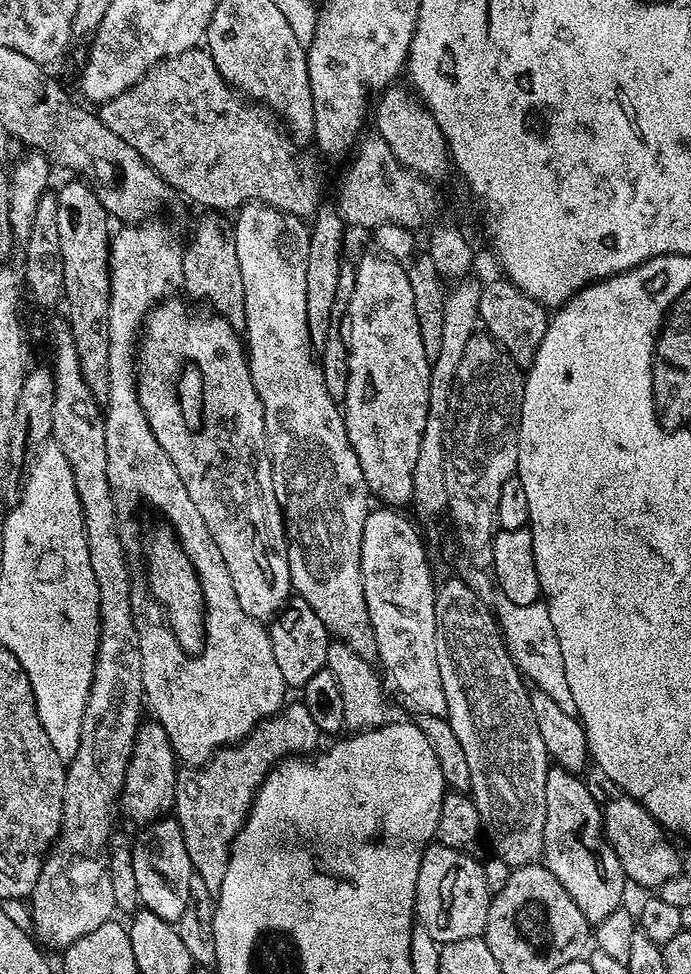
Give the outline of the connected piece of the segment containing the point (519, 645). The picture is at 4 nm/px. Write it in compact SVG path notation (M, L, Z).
M503 598L494 604L494 615L500 625L500 634L512 661L520 670L520 675L535 691L545 692L554 698L565 714L576 716L574 697L570 695L570 685L566 683L566 666L562 666L562 650L558 646L558 634L554 634L554 622L550 622L548 605L537 602L530 606L514 606L514 602Z

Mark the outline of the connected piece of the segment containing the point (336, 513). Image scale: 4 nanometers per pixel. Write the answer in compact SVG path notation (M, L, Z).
M255 202L246 204L235 213L235 216L234 235L238 250L238 266L242 270L246 335L248 335L248 340L246 336L248 369L252 375L254 390L258 390L258 398L262 402L262 410L266 418L266 438L268 439L268 453L272 459L274 494L280 503L280 511L284 514L284 527L288 538L288 561L290 562L292 591L299 599L308 603L310 610L314 610L314 614L318 614L318 618L322 618L322 626L326 626L329 637L349 644L358 654L372 658L376 656L376 639L374 638L374 630L370 626L370 614L366 610L366 598L362 590L362 570L360 569L362 526L370 511L370 503L368 504L370 493L366 478L362 478L362 466L358 466L358 454L354 454L348 441L341 405L334 398L330 398L330 393L326 391L326 382L322 378L322 370L310 342L310 326L306 322L306 262L310 262L310 238L312 234L309 225L303 219L266 204Z

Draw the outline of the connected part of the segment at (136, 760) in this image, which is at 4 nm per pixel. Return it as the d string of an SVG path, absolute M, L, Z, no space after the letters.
M155 722L141 723L136 729L136 740L132 745L132 756L124 775L124 788L120 791L118 804L139 826L147 826L153 820L167 817L176 803L176 781L178 779L176 751L170 746L166 730Z

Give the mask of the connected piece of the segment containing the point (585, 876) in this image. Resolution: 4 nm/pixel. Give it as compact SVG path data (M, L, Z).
M555 766L549 767L546 774L546 830L542 863L550 870L550 874L554 874L554 878L558 878L562 890L570 894L574 906L578 906L578 910L586 917L589 925L600 924L604 918L614 914L614 910L625 903L626 877L614 850L608 845L601 805L596 804L594 798L590 798L590 790L579 775Z

